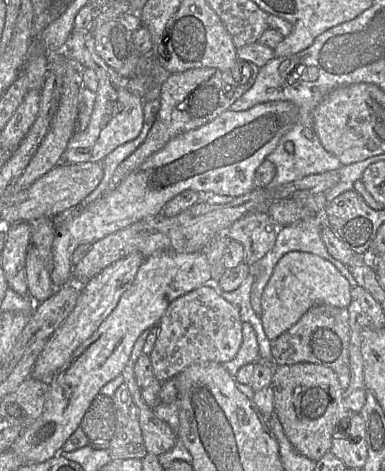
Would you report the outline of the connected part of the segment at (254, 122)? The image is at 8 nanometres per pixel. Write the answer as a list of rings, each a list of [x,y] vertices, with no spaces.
[[[273,101],[244,111],[229,108],[201,127],[174,137],[131,172],[116,189],[64,217],[52,245],[50,278],[55,289],[69,284],[73,278],[72,255],[80,244],[94,243],[148,216],[162,213],[165,205],[185,190],[232,197],[252,191],[258,186],[255,181],[257,168],[298,118],[299,109],[294,103]]]

